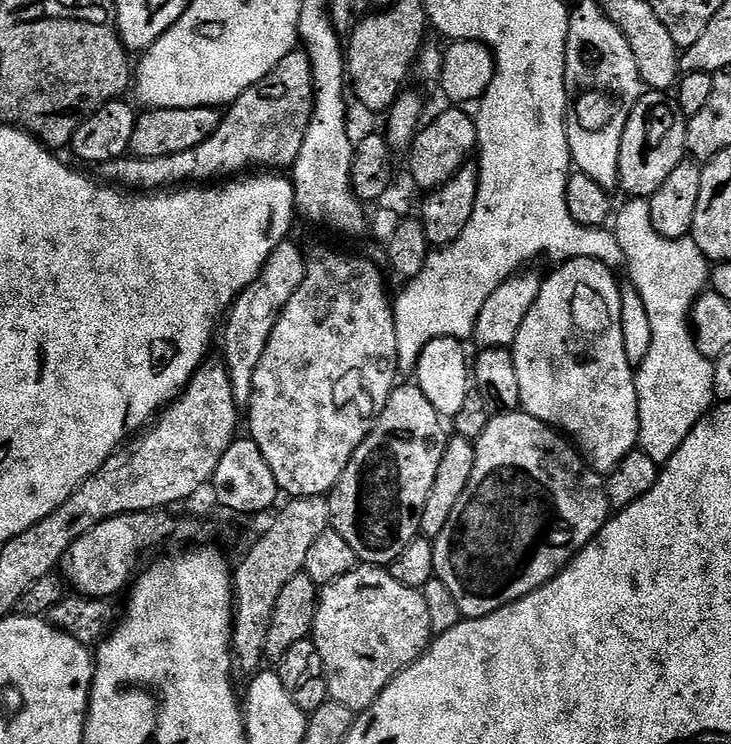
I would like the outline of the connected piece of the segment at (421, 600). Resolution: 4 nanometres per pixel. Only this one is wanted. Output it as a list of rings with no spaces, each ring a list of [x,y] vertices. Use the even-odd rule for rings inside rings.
[[[358,566],[332,584],[323,585],[311,639],[322,654],[328,695],[357,714],[371,708],[399,672],[428,651],[434,633],[423,591],[402,586],[380,566]]]

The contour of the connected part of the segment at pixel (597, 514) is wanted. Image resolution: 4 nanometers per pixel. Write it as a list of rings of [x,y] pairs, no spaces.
[[[522,410],[493,415],[489,419],[486,430],[482,430],[482,434],[474,443],[476,445],[476,458],[474,460],[474,474],[470,474],[470,486],[466,486],[466,494],[462,494],[462,498],[458,498],[458,506],[454,506],[454,514],[450,514],[450,522],[446,522],[446,530],[442,530],[442,534],[434,537],[436,545],[434,550],[435,579],[441,580],[450,590],[450,594],[454,594],[460,615],[464,618],[489,616],[502,610],[507,604],[518,602],[529,596],[534,590],[538,590],[549,580],[554,579],[591,540],[595,540],[596,535],[603,530],[604,525],[610,519],[605,477],[589,468],[587,460],[557,429],[542,423],[538,418],[534,418]]]

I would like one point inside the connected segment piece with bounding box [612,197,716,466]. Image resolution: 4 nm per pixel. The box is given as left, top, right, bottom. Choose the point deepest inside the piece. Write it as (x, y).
(675, 383)

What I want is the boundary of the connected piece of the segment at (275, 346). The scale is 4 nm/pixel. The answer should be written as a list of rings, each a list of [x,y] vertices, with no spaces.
[[[316,248],[307,253],[306,267],[304,268],[304,281],[302,286],[294,290],[294,298],[286,302],[278,322],[274,326],[274,334],[266,346],[266,354],[256,371],[256,381],[252,391],[250,411],[252,417],[248,420],[250,438],[262,450],[262,458],[270,462],[270,470],[274,470],[274,478],[278,482],[281,493],[289,497],[323,496],[327,497],[332,488],[342,478],[350,458],[362,446],[362,442],[371,434],[376,426],[376,419],[388,404],[392,389],[398,383],[398,330],[396,329],[396,313],[393,301],[384,293],[384,280],[380,272],[368,260],[359,260],[356,256],[343,256],[332,248]]]

